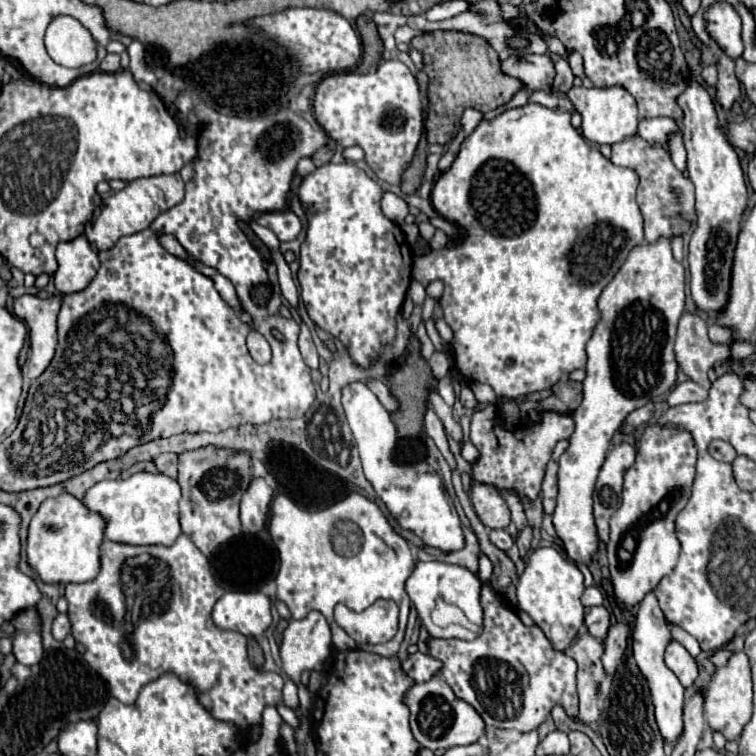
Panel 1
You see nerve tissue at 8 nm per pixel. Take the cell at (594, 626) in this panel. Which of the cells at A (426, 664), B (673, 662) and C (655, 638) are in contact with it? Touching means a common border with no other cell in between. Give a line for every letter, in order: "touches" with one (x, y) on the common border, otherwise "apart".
A: apart
B: apart
C: apart

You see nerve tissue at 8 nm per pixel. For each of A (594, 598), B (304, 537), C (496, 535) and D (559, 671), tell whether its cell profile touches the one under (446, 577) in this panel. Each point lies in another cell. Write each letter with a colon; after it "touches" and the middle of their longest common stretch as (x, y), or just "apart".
A: apart
B: touches (406, 581)
C: apart
D: touches (482, 623)

